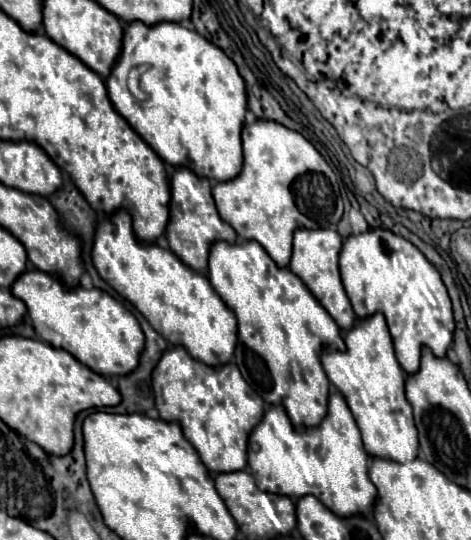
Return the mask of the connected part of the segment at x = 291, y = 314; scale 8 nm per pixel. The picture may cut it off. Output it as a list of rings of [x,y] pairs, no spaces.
[[[253,240],[241,244],[215,242],[211,246],[209,256],[209,282],[237,318],[239,342],[233,356],[233,364],[239,368],[247,384],[267,404],[281,404],[295,428],[319,426],[327,414],[329,398],[329,378],[321,366],[321,352],[325,348],[347,350],[335,320],[331,320],[327,310],[315,300],[315,296],[311,296],[311,292],[299,280],[299,276],[295,276],[289,268],[279,268],[263,250],[263,246]]]

